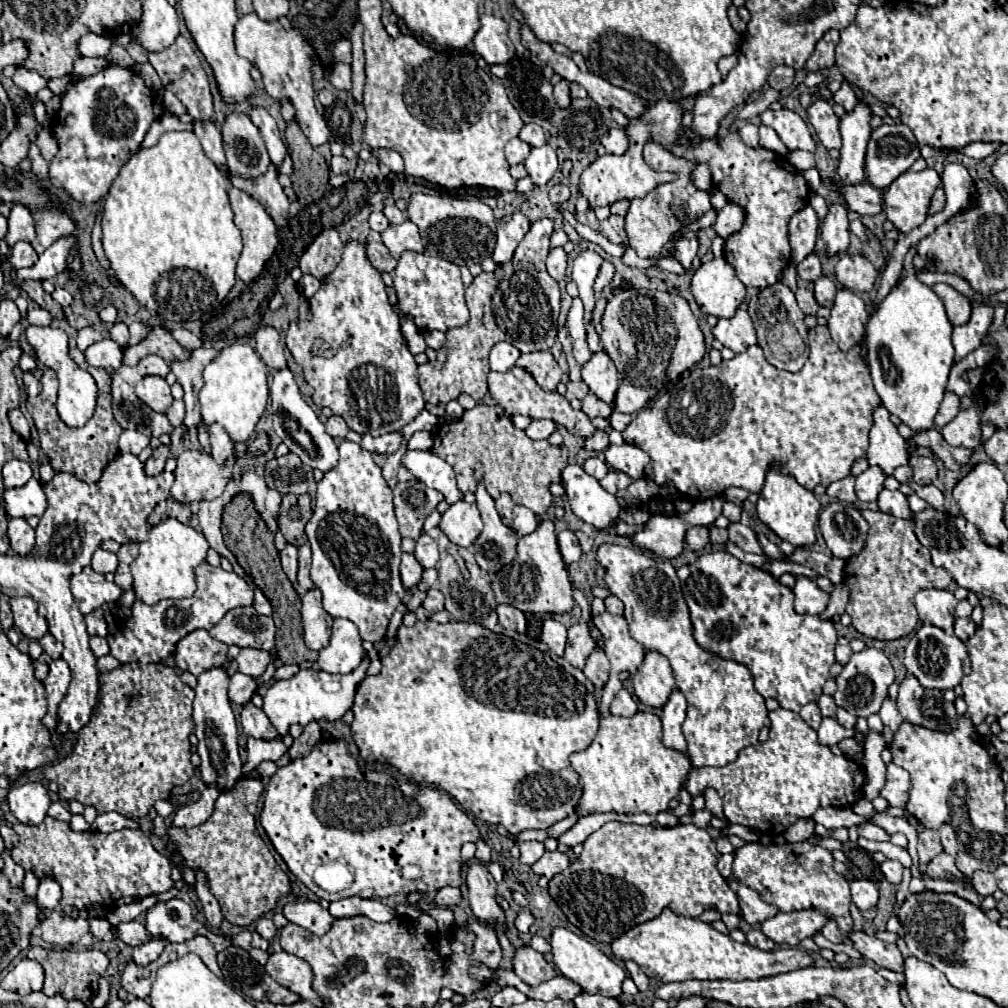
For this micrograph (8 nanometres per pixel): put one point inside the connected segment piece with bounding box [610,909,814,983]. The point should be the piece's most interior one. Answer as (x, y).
(670, 947)

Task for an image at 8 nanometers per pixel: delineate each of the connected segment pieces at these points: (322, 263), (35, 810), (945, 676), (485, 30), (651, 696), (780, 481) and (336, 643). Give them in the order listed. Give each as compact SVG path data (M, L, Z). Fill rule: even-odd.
M322 229L302 253L300 269L302 273L314 275L316 279L322 281L340 263L342 251L344 251L344 243L340 241L336 229Z
M24 783L10 789L6 801L14 817L26 825L40 825L50 807L48 791L40 783Z
M922 625L910 637L910 641L906 645L904 667L910 675L914 675L920 681L922 687L938 689L938 691L954 689L956 685L960 685L962 677L966 677L972 671L964 643L960 639L956 639L956 635L946 635L944 631L940 631L934 625Z
M494 15L480 17L480 29L474 37L474 51L484 57L488 65L508 63L514 57L514 45L508 39L508 25Z
M648 651L642 667L632 677L632 687L640 703L648 707L664 707L670 693L676 689L668 659L656 651Z
M770 469L766 475L766 483L760 491L760 499L756 503L758 519L768 525L782 541L790 541L794 547L808 547L816 543L816 523L818 523L820 503L812 491L804 489L796 483L794 477L782 475L778 469Z
M334 619L330 641L318 655L318 667L328 673L354 671L364 657L358 627L348 619Z

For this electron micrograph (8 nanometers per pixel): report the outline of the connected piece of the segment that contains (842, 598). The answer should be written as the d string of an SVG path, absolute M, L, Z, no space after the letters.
M836 585L834 593L830 595L828 607L820 613L820 619L832 619L834 615L842 615L846 601L848 601L848 591L844 591L844 585Z

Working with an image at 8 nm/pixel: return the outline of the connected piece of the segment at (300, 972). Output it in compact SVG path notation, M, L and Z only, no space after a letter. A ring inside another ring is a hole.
M274 951L268 957L268 963L264 965L266 973L286 989L300 995L304 1001L320 1003L320 995L312 991L312 969L308 963L296 955L290 955L286 951Z

